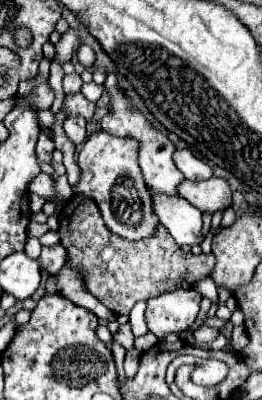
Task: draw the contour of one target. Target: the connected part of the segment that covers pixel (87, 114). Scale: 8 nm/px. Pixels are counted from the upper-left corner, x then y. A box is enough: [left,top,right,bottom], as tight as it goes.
[64,94,96,120]

